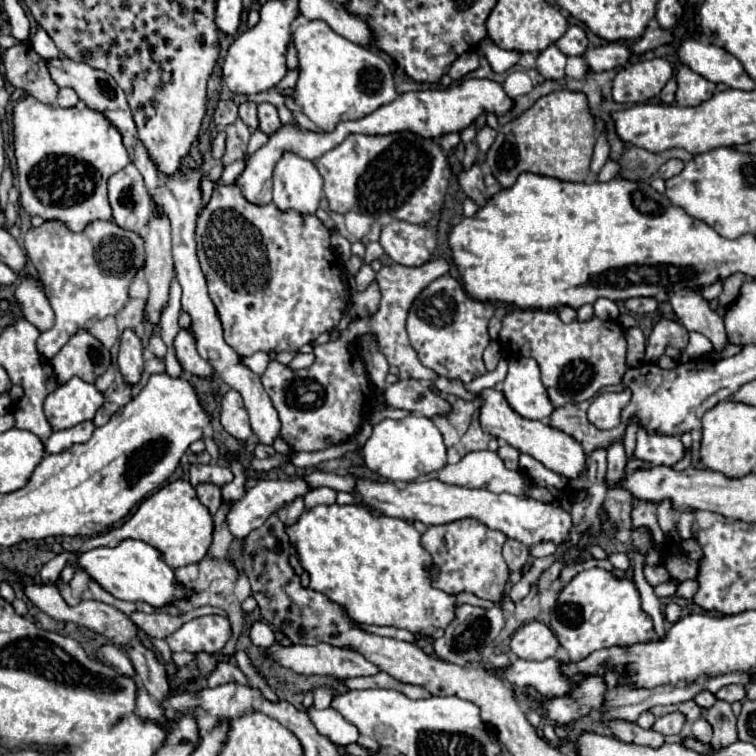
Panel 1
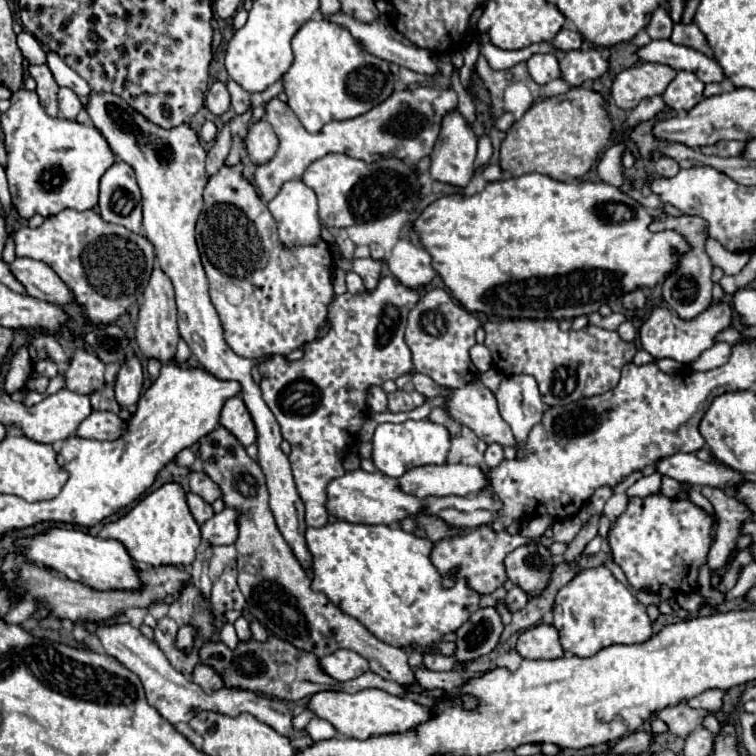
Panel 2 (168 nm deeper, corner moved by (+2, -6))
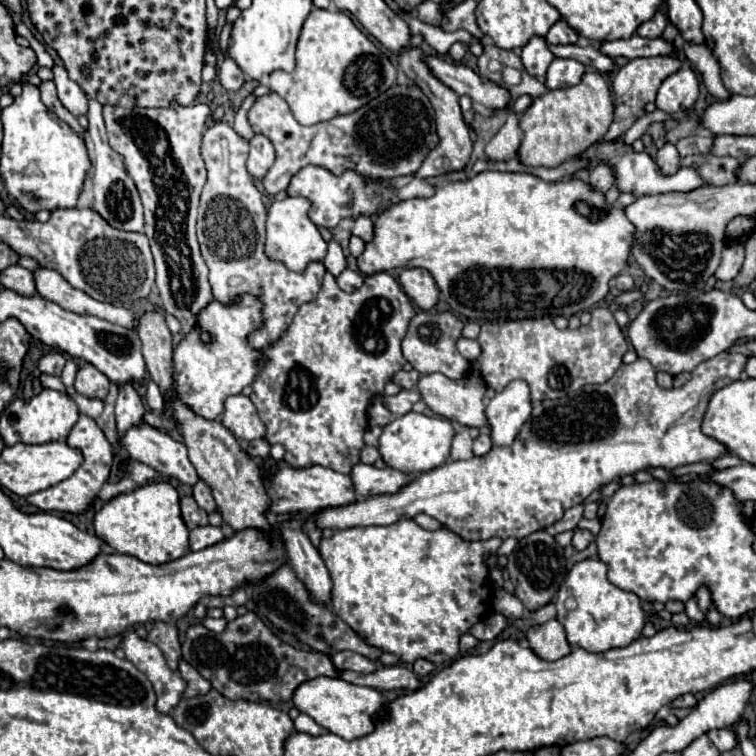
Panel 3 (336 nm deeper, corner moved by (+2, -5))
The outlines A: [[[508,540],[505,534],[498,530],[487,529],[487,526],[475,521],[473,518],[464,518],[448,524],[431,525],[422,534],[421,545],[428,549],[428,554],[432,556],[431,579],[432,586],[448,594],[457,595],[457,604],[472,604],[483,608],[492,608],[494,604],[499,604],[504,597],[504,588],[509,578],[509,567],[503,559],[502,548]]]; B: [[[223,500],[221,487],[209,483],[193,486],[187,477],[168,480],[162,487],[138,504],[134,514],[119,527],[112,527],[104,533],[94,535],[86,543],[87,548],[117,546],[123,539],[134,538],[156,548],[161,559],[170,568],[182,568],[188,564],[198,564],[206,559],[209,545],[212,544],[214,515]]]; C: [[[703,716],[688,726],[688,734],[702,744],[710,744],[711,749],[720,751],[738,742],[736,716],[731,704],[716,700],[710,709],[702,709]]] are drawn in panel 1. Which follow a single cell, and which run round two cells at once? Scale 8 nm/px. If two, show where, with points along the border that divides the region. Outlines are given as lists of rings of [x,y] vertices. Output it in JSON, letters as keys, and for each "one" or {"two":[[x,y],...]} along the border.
{"A":{"two":[[456,594],[460,591],[468,591],[485,599],[490,599],[494,603]]},"B":{"two":[[194,487],[197,499],[212,514]]},"C":{"two":[[703,715],[711,726],[710,743]]}}

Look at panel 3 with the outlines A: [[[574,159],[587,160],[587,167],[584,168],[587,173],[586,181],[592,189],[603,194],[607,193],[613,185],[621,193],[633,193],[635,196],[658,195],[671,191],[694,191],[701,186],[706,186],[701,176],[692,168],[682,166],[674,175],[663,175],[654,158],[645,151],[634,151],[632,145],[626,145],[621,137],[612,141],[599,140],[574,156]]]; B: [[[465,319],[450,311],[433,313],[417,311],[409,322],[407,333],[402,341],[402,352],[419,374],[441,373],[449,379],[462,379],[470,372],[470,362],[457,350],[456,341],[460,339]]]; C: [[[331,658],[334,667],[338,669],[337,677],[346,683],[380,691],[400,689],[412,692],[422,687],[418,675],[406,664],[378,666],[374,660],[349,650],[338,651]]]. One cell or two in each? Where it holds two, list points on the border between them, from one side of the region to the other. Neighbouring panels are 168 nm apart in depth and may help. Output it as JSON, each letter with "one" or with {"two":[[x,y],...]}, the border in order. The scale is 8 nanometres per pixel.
{"A":{"two":[[587,173],[598,164],[605,164],[612,172],[613,184]]},"B":"one","C":{"two":[[378,668],[368,673],[360,673],[350,669],[338,670]]}}

